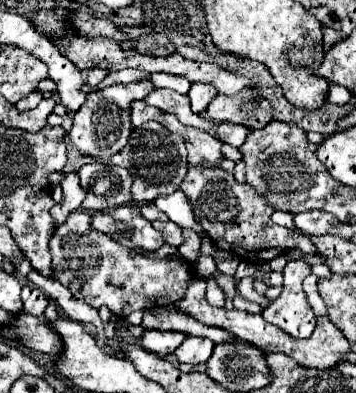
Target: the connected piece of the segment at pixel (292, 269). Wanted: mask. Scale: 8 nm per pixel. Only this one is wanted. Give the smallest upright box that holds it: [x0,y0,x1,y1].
[262,261,314,339]

